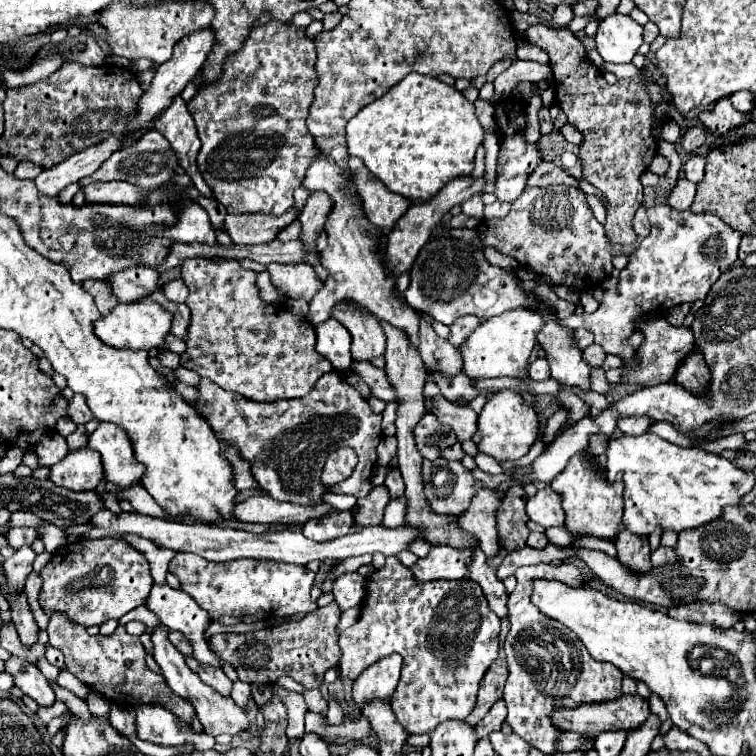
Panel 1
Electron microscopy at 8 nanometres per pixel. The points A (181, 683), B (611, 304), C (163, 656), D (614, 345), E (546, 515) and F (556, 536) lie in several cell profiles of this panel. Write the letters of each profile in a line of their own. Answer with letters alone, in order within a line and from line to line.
A C
B D
E
F

